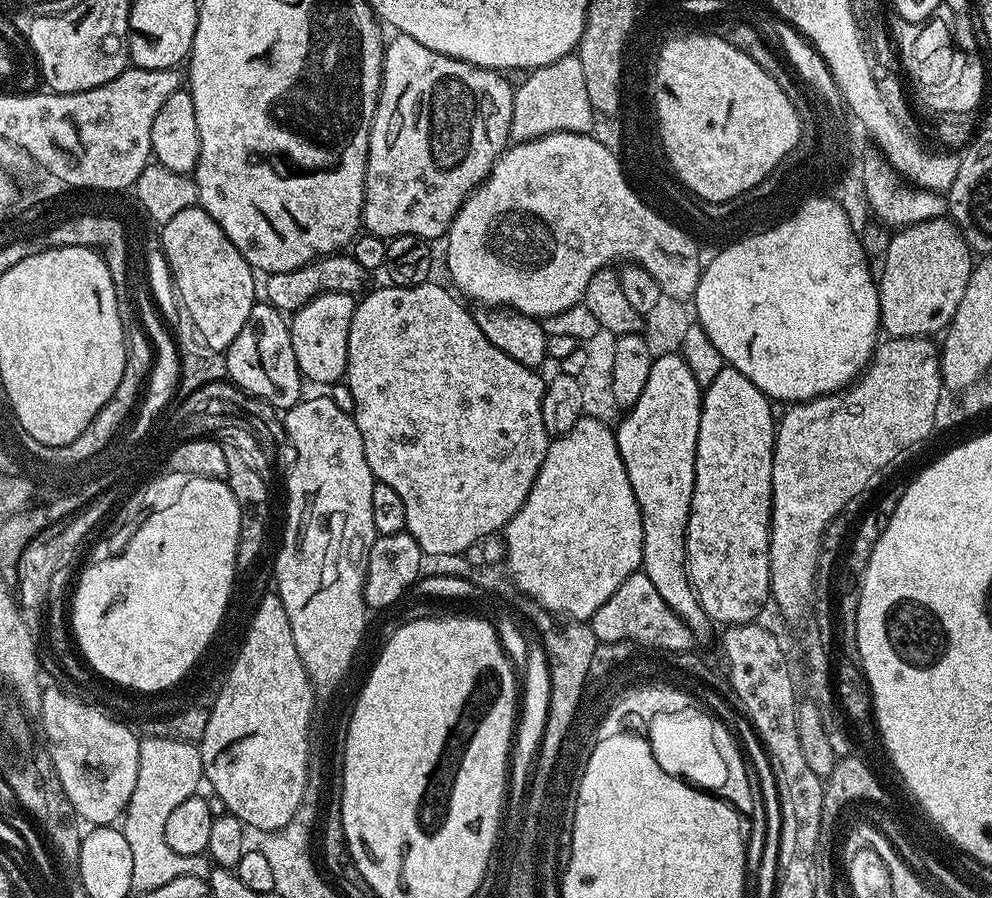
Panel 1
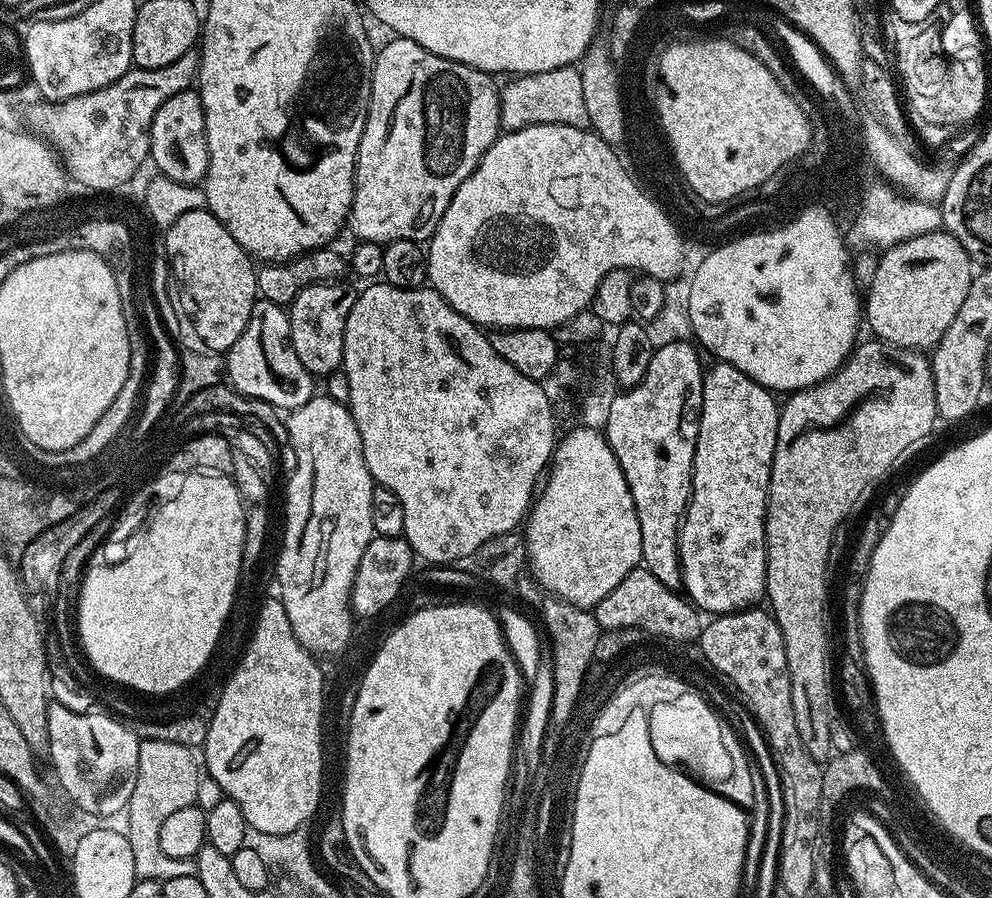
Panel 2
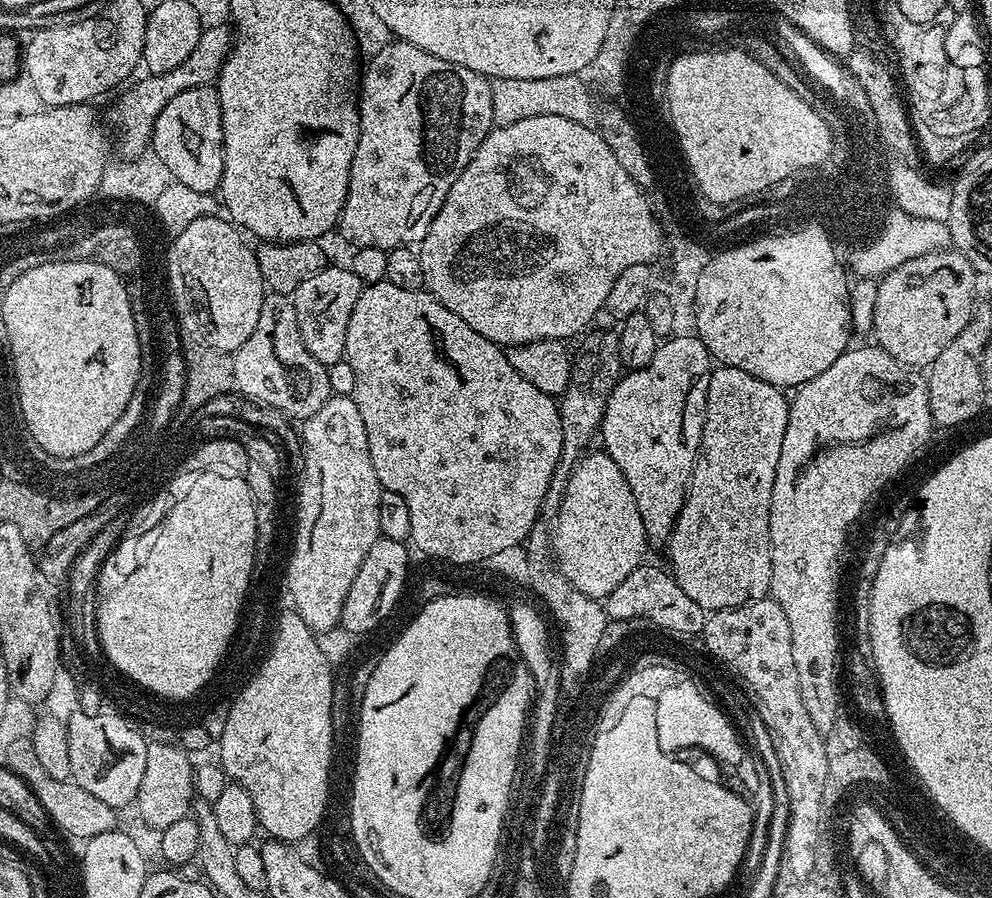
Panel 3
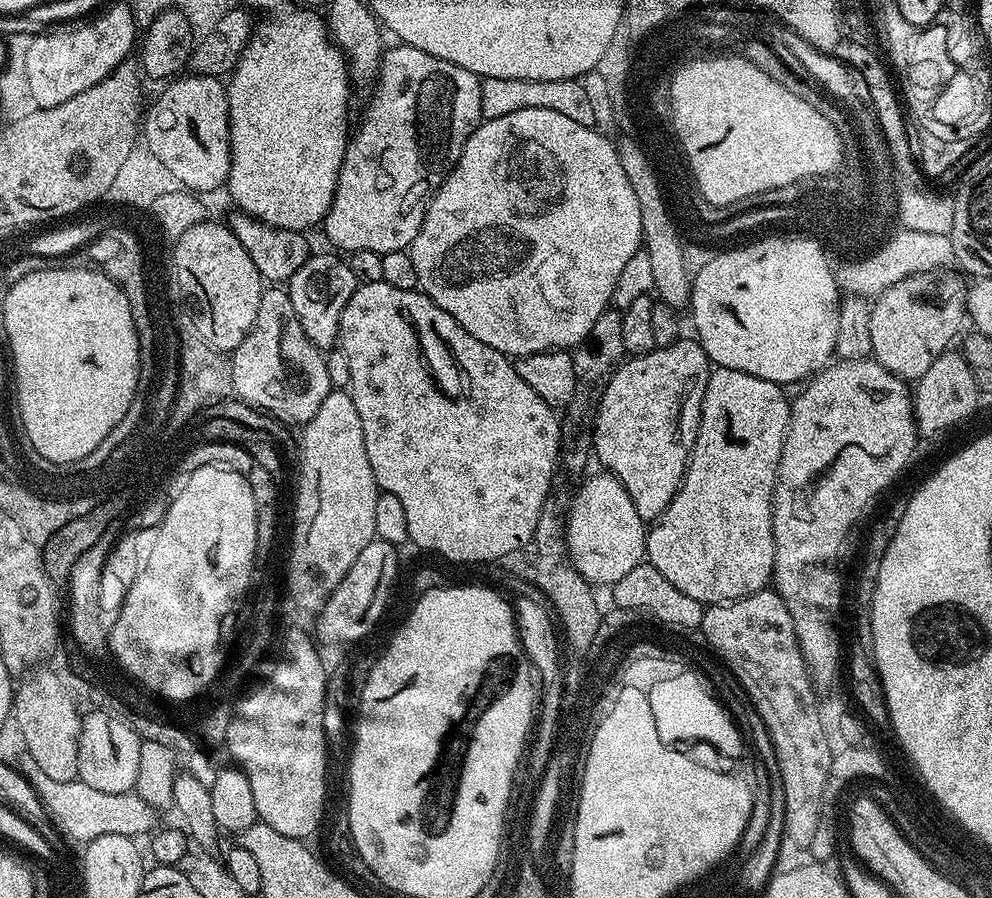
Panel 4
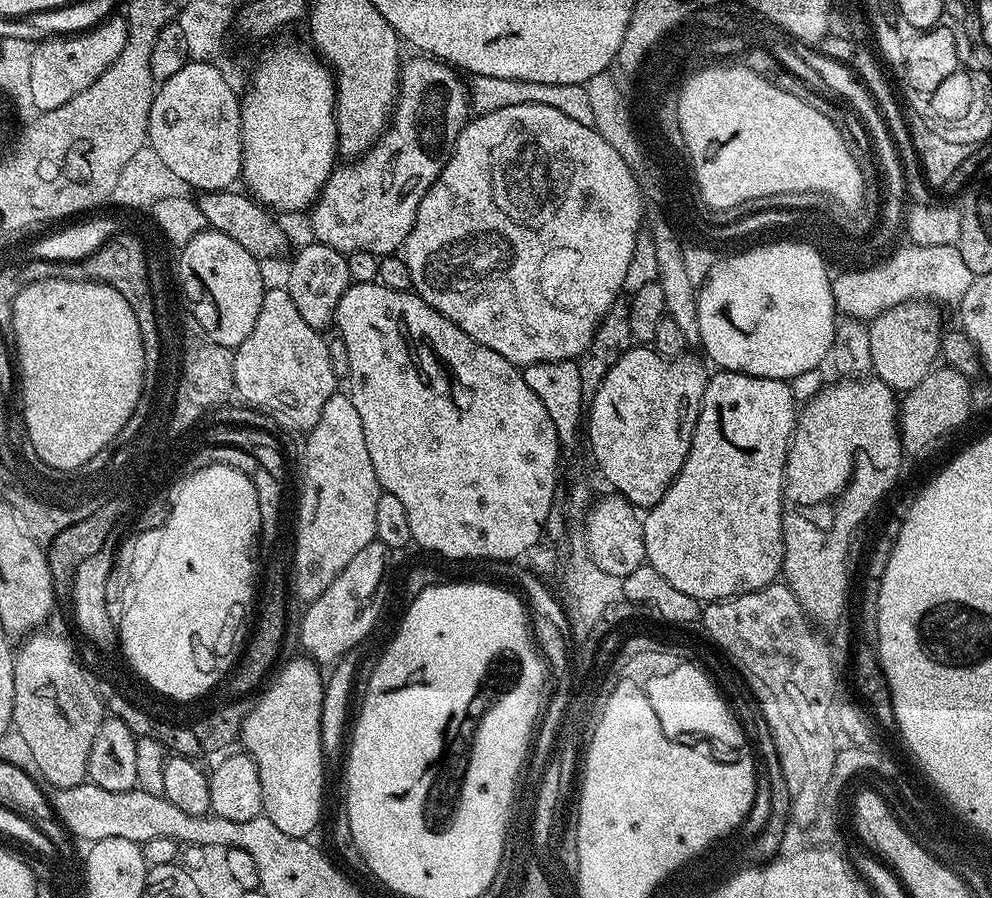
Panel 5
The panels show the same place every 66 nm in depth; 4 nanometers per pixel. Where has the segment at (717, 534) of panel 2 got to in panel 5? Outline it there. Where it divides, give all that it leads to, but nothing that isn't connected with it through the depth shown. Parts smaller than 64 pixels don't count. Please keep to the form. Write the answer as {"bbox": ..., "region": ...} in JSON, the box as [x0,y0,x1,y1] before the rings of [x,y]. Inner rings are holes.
{"bbox":[643,370,798,602],"region":[[[716,370],[708,377],[708,385],[700,403],[700,413],[694,426],[692,445],[686,454],[686,462],[682,470],[674,478],[674,482],[662,494],[662,498],[653,508],[643,513],[644,526],[644,558],[649,566],[658,570],[670,586],[682,590],[682,594],[690,594],[690,598],[701,602],[729,600],[731,596],[741,596],[754,590],[762,590],[773,583],[781,575],[784,566],[784,539],[782,538],[782,510],[784,509],[784,467],[788,457],[788,443],[792,440],[792,430],[796,427],[798,401],[792,396],[792,389],[783,380],[751,376],[745,372],[726,372]]]}

